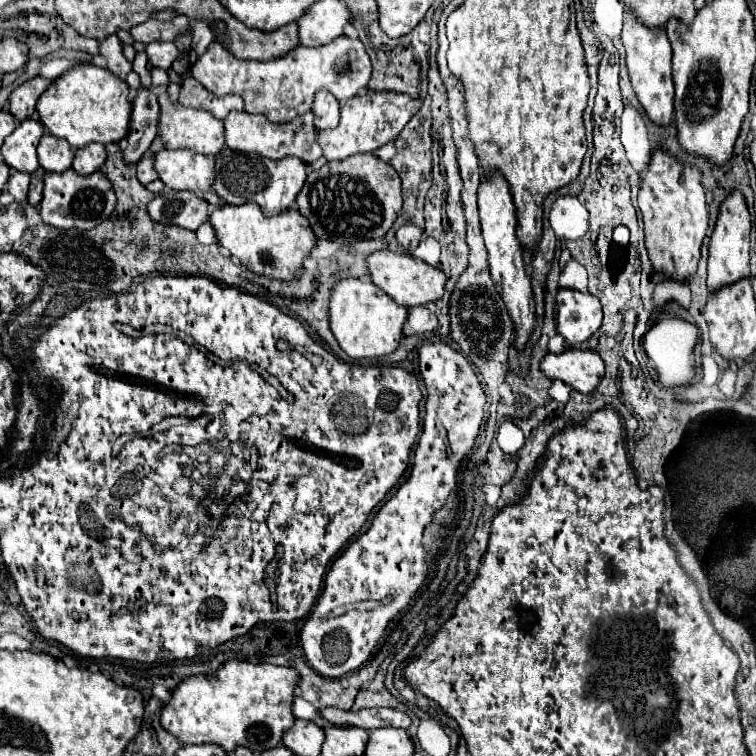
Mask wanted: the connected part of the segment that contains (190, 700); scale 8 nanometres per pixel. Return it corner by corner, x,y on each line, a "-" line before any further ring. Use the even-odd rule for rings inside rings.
230,659
214,675
186,677
172,691
172,699
162,711
162,723
184,745
216,743
226,751
246,747
260,755
278,747
282,735
294,725
292,703
298,685
300,673
292,667

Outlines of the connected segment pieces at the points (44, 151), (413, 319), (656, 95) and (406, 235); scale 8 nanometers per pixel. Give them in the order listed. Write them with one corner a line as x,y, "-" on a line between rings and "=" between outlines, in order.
46,133
40,139
38,161
40,161
40,167
44,167
46,171
54,171
54,173
66,171
70,169
72,159
74,159
74,151
68,143
64,143
64,139
56,139
50,133
=
412,307
408,309
408,323
404,323
404,335
422,335
432,333
438,329
438,319
426,307
=
624,11
622,43
626,47
626,67
632,89
640,105
644,107
648,119
658,127
670,125
674,113
674,83
672,83
672,63
670,63
672,49
666,39
666,33
654,33
652,29
636,21
630,11
=
406,223
406,225
402,225
402,227
396,231
398,243
400,243
408,253
412,253
412,251
418,247
420,235
422,235
422,229
418,229
418,227
412,225
412,223

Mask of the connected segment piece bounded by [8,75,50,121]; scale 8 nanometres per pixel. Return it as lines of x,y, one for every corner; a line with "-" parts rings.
34,77
26,83
22,83
20,87
16,87
12,93
10,93
10,113
18,119
18,121
24,121
28,117
34,115
36,111
36,101
38,97
46,91
46,87
50,85
50,79
44,79
44,77

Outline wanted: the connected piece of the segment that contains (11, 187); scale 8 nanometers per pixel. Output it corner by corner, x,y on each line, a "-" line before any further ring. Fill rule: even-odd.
14,173
8,181
8,191
16,201
24,201
28,197
28,185
30,185
28,173

